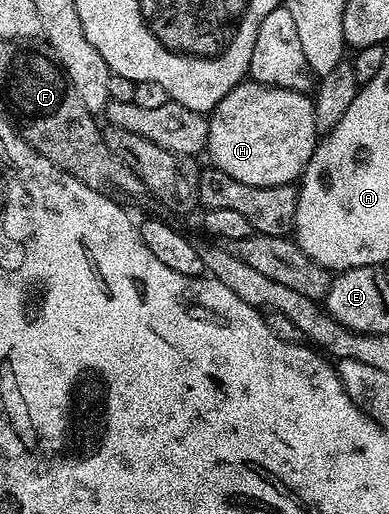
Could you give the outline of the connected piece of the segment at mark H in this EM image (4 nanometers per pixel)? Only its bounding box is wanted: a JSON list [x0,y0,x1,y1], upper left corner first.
[207,79,319,187]

